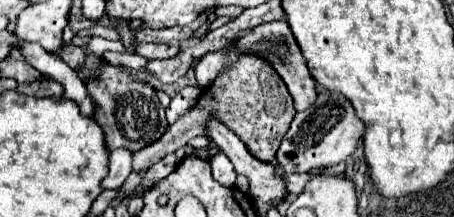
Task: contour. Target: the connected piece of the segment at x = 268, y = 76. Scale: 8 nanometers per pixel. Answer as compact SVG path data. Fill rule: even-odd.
M240 54L232 66L226 66L214 78L214 82L202 90L202 96L196 102L196 106L188 110L184 116L180 116L166 130L160 142L154 142L154 146L146 146L144 150L132 154L134 172L148 170L166 154L172 154L178 148L186 146L191 138L208 136L208 118L216 118L224 122L224 126L228 126L246 144L248 152L254 158L262 162L274 162L276 150L280 146L280 138L284 138L294 118L294 104L286 84L278 76L278 72L266 64L264 58L256 54Z

